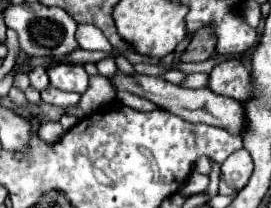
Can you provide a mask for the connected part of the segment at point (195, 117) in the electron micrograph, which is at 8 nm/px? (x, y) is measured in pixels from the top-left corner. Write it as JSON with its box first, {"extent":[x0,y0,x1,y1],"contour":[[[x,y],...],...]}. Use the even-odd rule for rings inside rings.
{"extent":[110,71,244,136],"contour":[[[116,71],[116,75],[110,79],[110,83],[116,91],[130,91],[138,97],[144,97],[144,99],[156,103],[158,107],[182,117],[184,121],[222,127],[233,135],[242,136],[242,131],[244,131],[244,109],[242,109],[240,101],[216,95],[208,87],[204,87],[204,89],[184,89],[180,85],[172,85],[172,83],[168,83],[164,79],[158,79],[158,77],[152,77],[152,75],[140,75],[140,73],[124,75],[122,71]]]}

